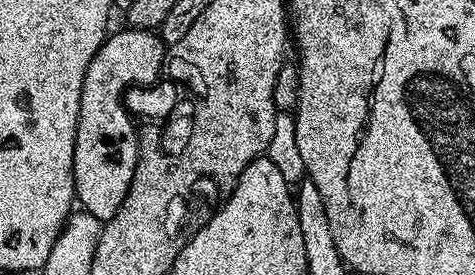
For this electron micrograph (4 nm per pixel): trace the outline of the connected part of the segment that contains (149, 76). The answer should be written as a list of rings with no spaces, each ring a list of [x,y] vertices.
[[[126,29],[108,34],[103,40],[101,49],[91,58],[89,69],[85,73],[85,81],[81,89],[81,113],[77,121],[77,137],[73,149],[73,181],[78,206],[100,221],[112,219],[121,209],[126,194],[129,193],[130,182],[133,181],[134,169],[141,154],[139,135],[131,124],[132,116],[126,115],[123,102],[124,91],[131,88],[146,88],[156,82],[165,67],[165,44],[158,34],[151,29]]]

